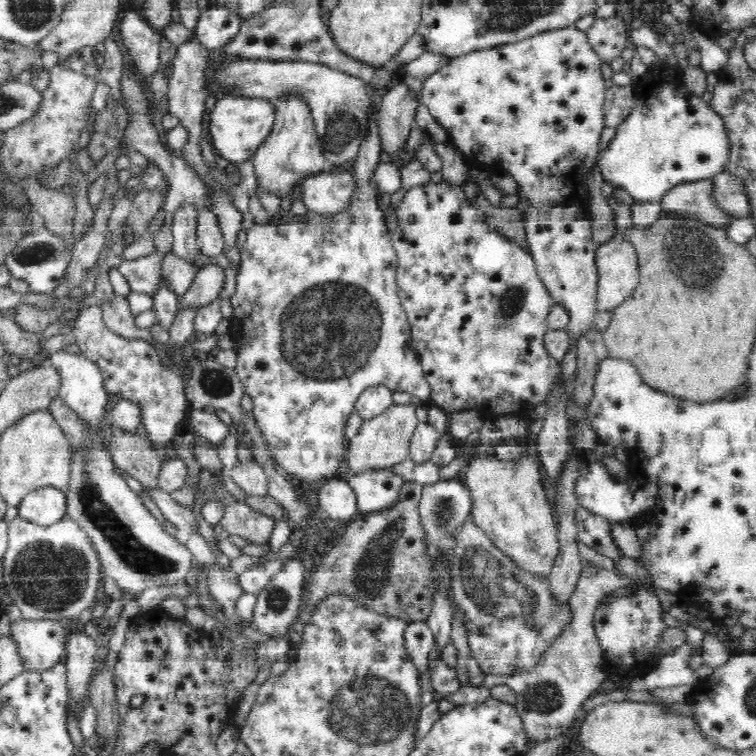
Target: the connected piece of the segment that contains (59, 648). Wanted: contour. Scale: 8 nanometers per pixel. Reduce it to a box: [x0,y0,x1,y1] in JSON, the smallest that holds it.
[10,619,69,673]

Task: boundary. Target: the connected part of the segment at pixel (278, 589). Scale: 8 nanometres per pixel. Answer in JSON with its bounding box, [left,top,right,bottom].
[254,558,304,640]

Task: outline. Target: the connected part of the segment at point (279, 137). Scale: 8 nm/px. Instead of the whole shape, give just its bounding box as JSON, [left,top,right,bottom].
[251,91,328,197]

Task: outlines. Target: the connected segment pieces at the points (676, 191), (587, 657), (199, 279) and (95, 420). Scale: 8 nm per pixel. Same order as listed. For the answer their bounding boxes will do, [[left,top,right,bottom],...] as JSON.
[[660,180,734,228],[482,565,624,744],[177,264,224,312],[49,349,110,431]]

